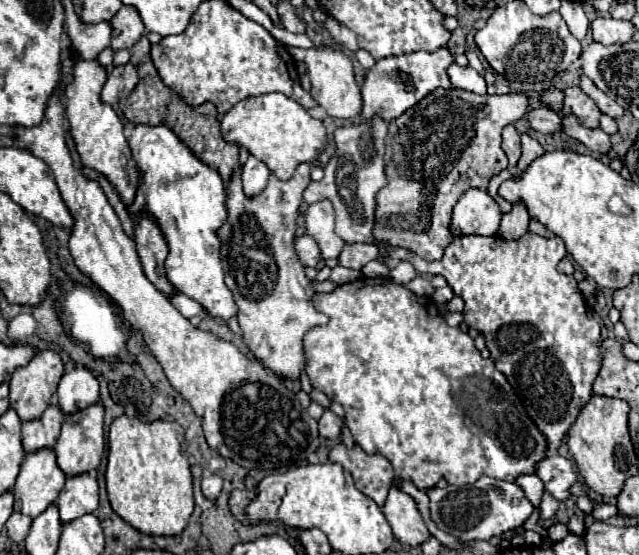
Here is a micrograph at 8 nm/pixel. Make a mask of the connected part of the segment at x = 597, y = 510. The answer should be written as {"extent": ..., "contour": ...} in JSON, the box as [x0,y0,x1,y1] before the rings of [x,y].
{"extent":[590,504,616,522],"contour":[[[594,504],[594,510],[590,512],[590,516],[592,516],[594,520],[600,520],[600,522],[612,518],[614,514],[616,514],[616,508],[610,506],[610,504]]]}

